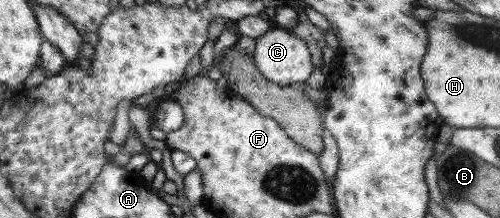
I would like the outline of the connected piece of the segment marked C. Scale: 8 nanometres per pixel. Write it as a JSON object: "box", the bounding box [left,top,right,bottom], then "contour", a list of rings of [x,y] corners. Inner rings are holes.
{"box":[252,28,314,87],"contour":[[[273,28],[263,33],[261,37],[255,40],[252,59],[257,71],[273,83],[285,87],[285,85],[303,84],[309,77],[309,73],[313,71],[314,66],[310,60],[310,53],[304,41],[299,37],[295,37],[287,29]]]}

